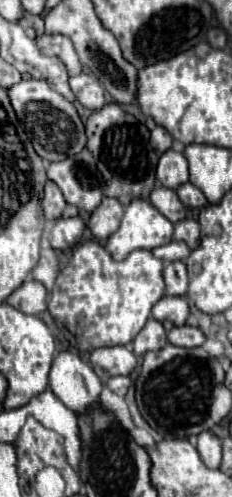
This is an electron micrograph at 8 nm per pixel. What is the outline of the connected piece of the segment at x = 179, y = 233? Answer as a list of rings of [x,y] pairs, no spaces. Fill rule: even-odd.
[[[191,218],[177,222],[173,240],[183,240],[191,250],[195,250],[199,246],[199,222],[191,220]]]

